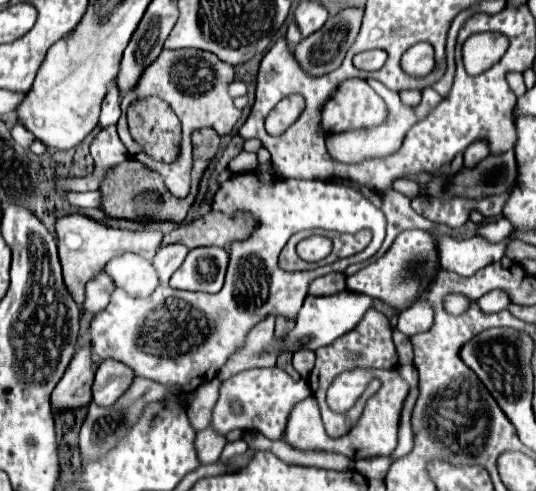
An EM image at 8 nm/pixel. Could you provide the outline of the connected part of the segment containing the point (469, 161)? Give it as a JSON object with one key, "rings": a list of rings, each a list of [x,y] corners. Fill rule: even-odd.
{"rings":[[[474,142],[464,152],[464,164],[466,164],[466,168],[476,166],[480,160],[484,160],[484,156],[488,156],[488,144],[486,142]]]}

